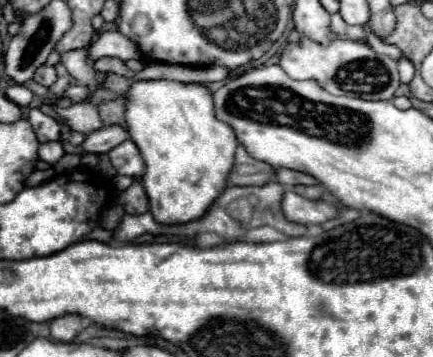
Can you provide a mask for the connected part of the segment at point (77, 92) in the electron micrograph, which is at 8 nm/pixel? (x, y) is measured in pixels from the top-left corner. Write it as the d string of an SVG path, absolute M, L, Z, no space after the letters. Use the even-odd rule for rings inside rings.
M79 84L77 86L69 86L63 96L69 98L71 102L79 102L79 100L85 100L87 98L87 88L85 86L79 86Z

